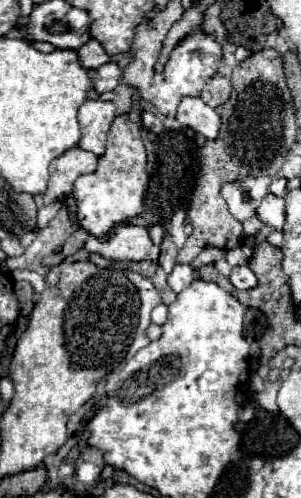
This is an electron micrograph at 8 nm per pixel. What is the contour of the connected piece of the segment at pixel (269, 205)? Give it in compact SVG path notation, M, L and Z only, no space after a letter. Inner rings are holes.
M272 193L266 195L258 207L258 217L268 227L282 231L282 227L284 227L284 197L276 197Z

